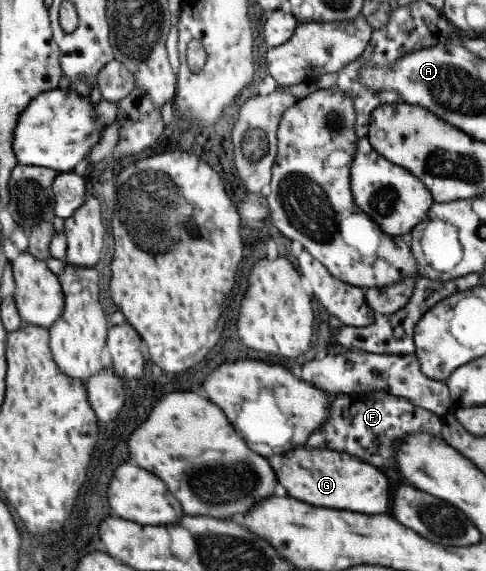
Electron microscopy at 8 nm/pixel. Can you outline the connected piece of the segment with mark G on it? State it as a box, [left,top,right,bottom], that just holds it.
[276,447,390,515]

